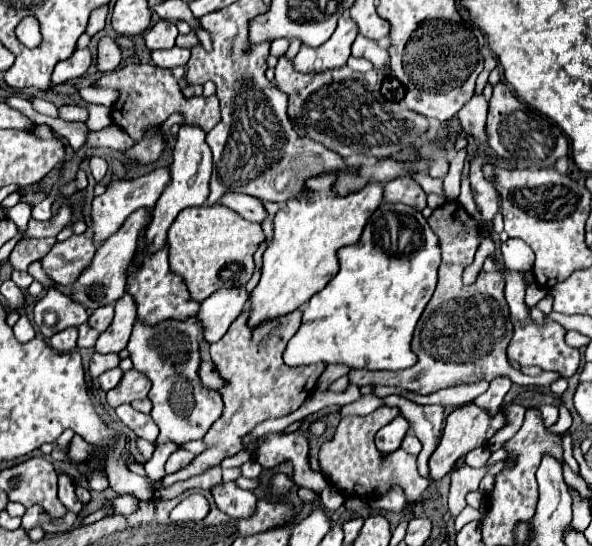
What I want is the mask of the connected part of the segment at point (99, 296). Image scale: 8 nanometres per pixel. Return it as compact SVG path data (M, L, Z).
M149 209L135 211L129 215L129 219L123 223L123 227L115 235L111 235L103 245L99 245L93 261L85 267L85 271L79 275L79 279L71 285L71 299L73 301L81 303L89 311L95 311L99 307L113 305L117 299L121 299L125 295L125 291L123 291L123 267L127 267L127 263L131 263L139 231L147 225L147 221L149 221Z

